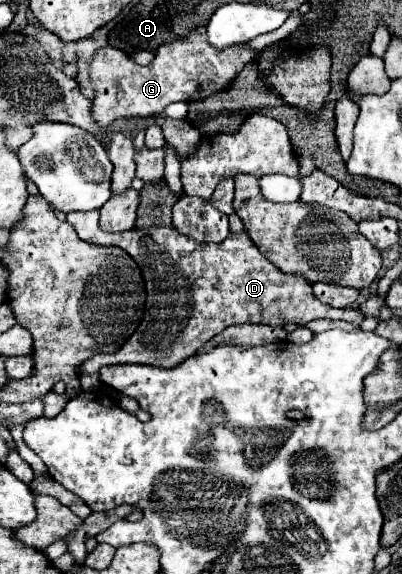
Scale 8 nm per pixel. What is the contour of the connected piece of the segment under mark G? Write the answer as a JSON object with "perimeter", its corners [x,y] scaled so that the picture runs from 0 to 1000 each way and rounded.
{"perimeter":[[[510,51],[490,57],[400,78],[376,113],[351,117],[326,99],[286,82],[256,82],[216,106],[221,138],[231,145],[236,169],[226,176],[226,200],[246,221],[271,221],[296,204],[366,204],[405,197],[430,176],[490,176],[560,155],[575,138],[629,103],[629,89],[609,78],[580,78],[575,85],[535,85],[515,78]]]}

